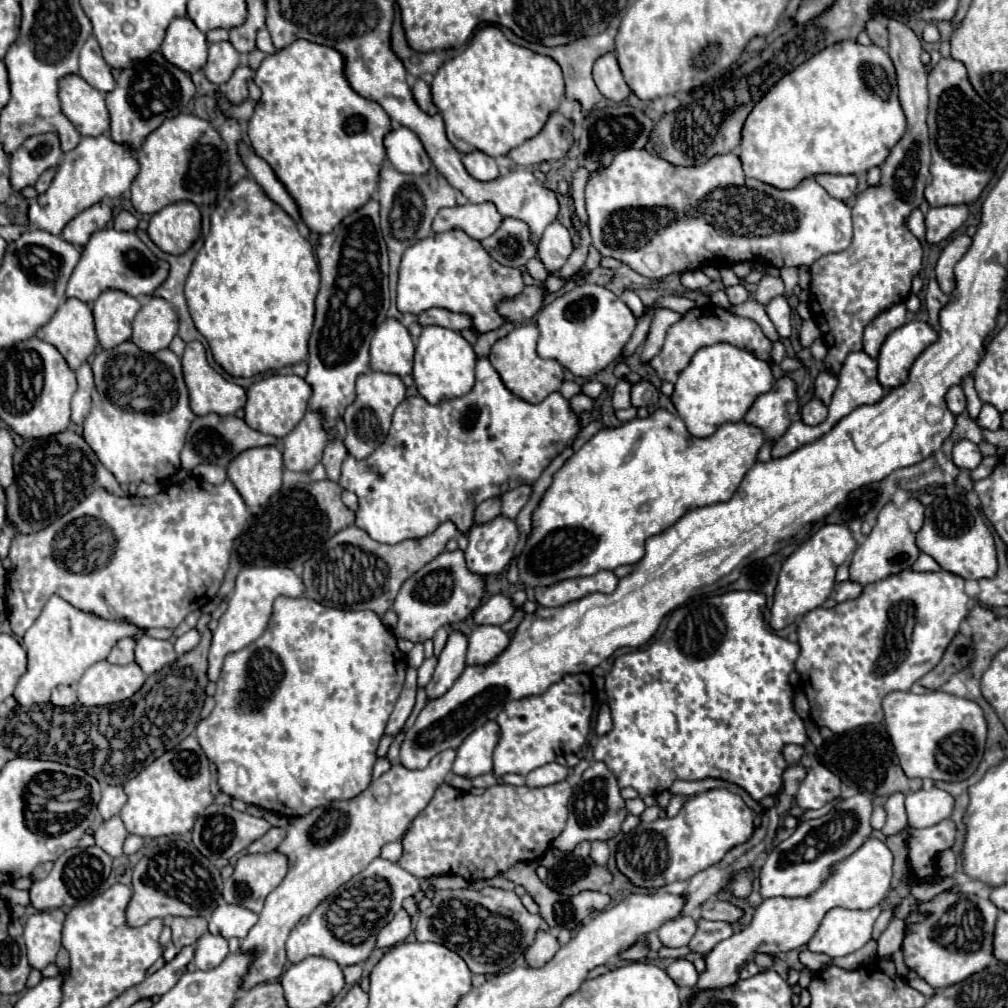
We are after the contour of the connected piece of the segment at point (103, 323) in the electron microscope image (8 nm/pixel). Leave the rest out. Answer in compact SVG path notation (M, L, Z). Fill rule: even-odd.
M108 289L94 301L96 335L104 349L112 349L132 335L132 319L140 309L140 301L124 291Z

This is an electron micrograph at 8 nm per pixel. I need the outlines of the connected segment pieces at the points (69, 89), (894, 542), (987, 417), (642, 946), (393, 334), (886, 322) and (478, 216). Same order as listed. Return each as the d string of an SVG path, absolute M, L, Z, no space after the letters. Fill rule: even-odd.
M66 75L58 87L60 109L84 137L96 137L110 129L104 93L96 91L80 75Z
M910 497L902 507L896 507L894 503L886 503L882 511L878 513L878 521L866 541L858 545L852 563L850 563L850 581L856 581L860 585L868 585L880 579L886 579L888 575L896 575L904 569L910 569L914 561L920 555L920 549L916 547L916 533L924 525L924 505Z
M984 403L982 411L980 411L980 417L978 417L978 425L984 427L984 429L996 431L1000 427L1000 413L996 411L996 407Z
M640 939L634 947L630 947L628 951L624 951L620 955L620 959L626 959L626 961L642 961L646 957L646 953L648 953L648 945L644 943L644 939Z
M388 317L374 333L370 343L370 367L398 377L410 375L414 363L414 343L410 331L396 319Z
M898 303L894 307L890 307L888 311L880 313L864 331L864 351L876 359L880 353L880 347L886 339L886 335L898 327L902 327L906 323L906 307L904 303Z
M466 203L466 205L456 205L456 207L446 207L440 209L432 229L436 233L444 233L450 229L462 229L466 235L472 235L472 239L486 239L490 237L502 223L502 215L498 213L494 203Z

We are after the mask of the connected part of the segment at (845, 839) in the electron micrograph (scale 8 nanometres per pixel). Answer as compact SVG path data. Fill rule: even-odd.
M854 795L838 803L828 815L804 821L796 831L778 843L760 869L760 895L770 897L806 897L814 893L832 873L832 865L852 855L870 837L872 801L866 795Z

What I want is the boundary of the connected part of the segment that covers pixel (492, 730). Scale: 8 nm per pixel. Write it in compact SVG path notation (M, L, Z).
M488 721L482 727L474 729L456 751L452 765L454 775L478 777L492 771L492 751L498 743L500 727L496 721Z

